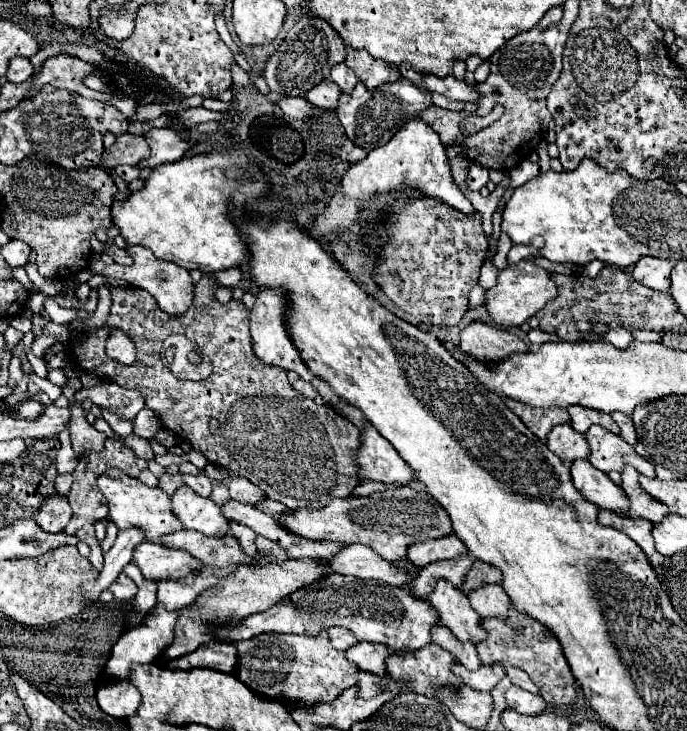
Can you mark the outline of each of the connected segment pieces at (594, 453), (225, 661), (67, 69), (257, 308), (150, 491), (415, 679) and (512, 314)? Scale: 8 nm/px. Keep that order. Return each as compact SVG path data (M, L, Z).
M593 425L593 427L589 427L585 437L587 437L589 447L591 447L589 461L599 471L603 471L603 473L619 471L621 473L625 465L631 465L641 475L655 477L653 463L641 459L641 455L637 455L633 451L633 447L627 445L619 435L613 435L611 431L607 431L607 429L599 427L599 425Z
M209 641L201 645L197 651L187 653L179 659L169 661L169 669L195 669L195 667L209 667L223 673L235 673L237 667L237 649L231 643Z
M57 55L57 57L51 57L47 61L43 61L43 67L37 75L33 75L33 81L31 81L31 89L29 89L29 95L35 95L43 85L53 85L57 89L67 89L71 93L77 93L77 95L83 95L83 97L89 97L97 101L106 101L112 106L120 110L126 118L131 118L137 109L137 102L125 95L124 99L115 99L114 93L97 93L97 91L91 91L87 89L81 81L85 75L93 73L95 67L91 63L85 63L77 57L69 57L69 55Z
M261 289L259 295L257 295L257 301L251 309L251 343L253 343L253 351L257 355L257 359L261 359L261 363L265 365L275 365L275 367L281 367L285 371L295 371L301 379L305 379L307 383L313 381L313 373L305 367L303 359L299 357L299 351L295 349L293 341L289 339L287 335L287 329L285 329L285 311L289 307L289 303L285 303L287 297L285 293L279 289Z
M109 469L105 475L101 475L97 479L97 483L99 483L101 493L107 497L109 517L117 525L119 531L125 531L125 529L135 527L135 529L139 529L143 533L145 541L161 543L161 539L165 535L183 529L181 521L171 511L171 497L165 491L147 487L139 479L133 479L133 477L125 475L123 471L117 471L117 469Z
M431 643L415 653L393 653L387 659L387 673L393 675L393 679L405 679L413 693L435 697L433 687L461 685L461 679L451 671L453 663L457 663L457 659L449 651Z
M529 259L507 265L507 269L497 273L497 285L487 289L485 293L485 309L489 317L503 327L519 327L523 325L531 315L535 315L549 299L557 295L557 287L551 281L549 273L537 265L533 265Z

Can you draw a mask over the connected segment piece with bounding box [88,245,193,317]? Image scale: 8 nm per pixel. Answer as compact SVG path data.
M139 245L127 247L127 251L131 253L131 257L135 261L133 266L100 266L100 260L92 258L88 264L88 268L94 275L107 275L111 279L123 279L123 281L127 281L133 287L139 287L139 289L149 291L155 297L155 301L159 303L159 307L167 315L181 317L189 309L189 305L193 301L193 283L191 283L189 271L183 269L183 267L179 267L177 263L157 259L149 249L139 247Z

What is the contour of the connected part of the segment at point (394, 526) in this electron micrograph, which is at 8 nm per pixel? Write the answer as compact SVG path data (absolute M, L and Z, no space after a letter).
M421 483L407 487L389 485L383 493L373 493L369 497L333 499L323 509L297 509L291 515L283 515L281 523L291 533L313 541L367 545L391 563L397 563L397 559L405 559L407 547L415 543L439 539L453 533L447 511L423 489Z

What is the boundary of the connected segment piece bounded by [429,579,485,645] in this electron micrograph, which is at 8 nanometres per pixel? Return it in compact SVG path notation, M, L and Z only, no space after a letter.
M437 581L435 591L429 595L429 603L439 611L441 623L451 629L451 633L463 643L481 643L485 639L485 629L481 627L481 617L473 611L469 597L447 581Z

